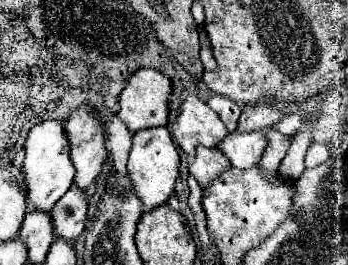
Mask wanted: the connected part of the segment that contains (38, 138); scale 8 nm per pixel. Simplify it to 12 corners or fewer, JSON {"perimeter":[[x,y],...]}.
{"perimeter":[[65,121],[25,141],[31,209],[51,211],[73,185]]}

